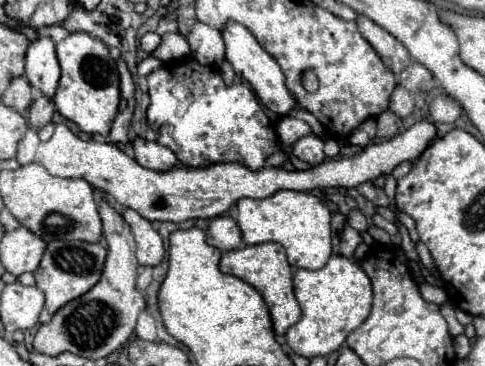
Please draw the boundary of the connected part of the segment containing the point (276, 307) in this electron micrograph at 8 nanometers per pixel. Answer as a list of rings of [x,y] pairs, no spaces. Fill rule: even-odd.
[[[266,242],[266,244],[256,244],[256,246],[244,246],[244,248],[236,248],[230,250],[222,256],[220,260],[220,270],[224,274],[234,274],[240,280],[252,284],[264,298],[270,316],[272,316],[272,324],[274,324],[274,332],[280,336],[284,334],[292,324],[296,324],[300,320],[300,306],[296,302],[294,290],[292,290],[292,268],[286,260],[286,250],[276,244],[276,242]]]

